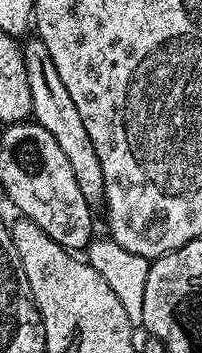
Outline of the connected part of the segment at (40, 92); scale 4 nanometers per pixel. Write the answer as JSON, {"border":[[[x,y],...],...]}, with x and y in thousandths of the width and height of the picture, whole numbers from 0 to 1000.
{"border":[[[183,102],[134,105],[124,116],[99,133],[119,159],[119,193],[139,204],[139,249],[158,249],[163,343],[218,363],[218,374],[248,377],[257,397],[277,397],[297,416],[297,431],[317,431],[376,499],[376,524],[431,578],[455,589],[500,586],[515,572],[515,487],[495,479],[475,419],[455,419],[455,394],[416,363],[416,340],[396,340],[396,317],[376,317],[376,295],[356,295],[356,272],[337,272],[337,249],[317,249],[317,227],[297,227],[297,204],[277,204],[277,181],[257,181],[238,136],[218,136]]]}

